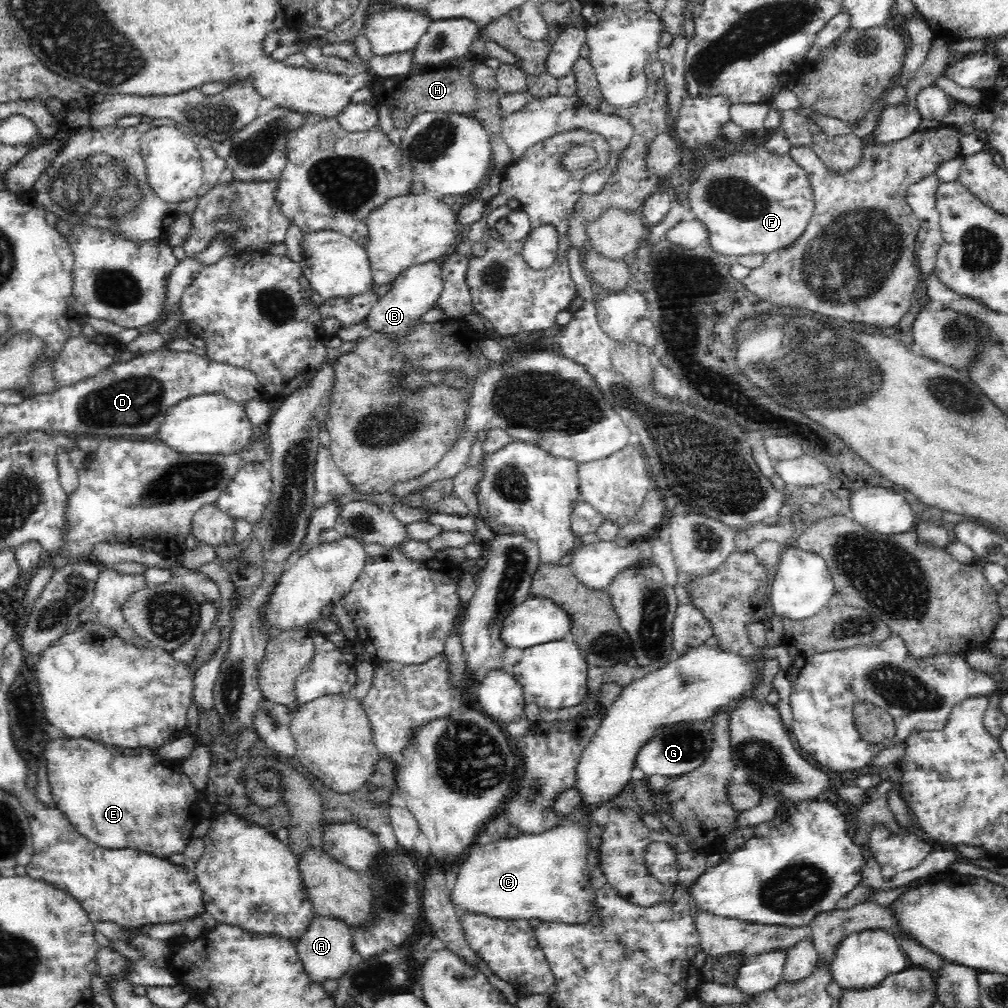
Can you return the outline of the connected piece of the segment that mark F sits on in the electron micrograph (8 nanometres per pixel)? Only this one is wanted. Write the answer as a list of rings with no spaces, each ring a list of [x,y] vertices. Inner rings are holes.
[[[752,147],[752,152],[732,151],[724,160],[712,159],[691,184],[690,206],[696,220],[708,229],[709,248],[724,256],[770,254],[790,246],[810,222],[815,209],[810,173],[789,153]]]

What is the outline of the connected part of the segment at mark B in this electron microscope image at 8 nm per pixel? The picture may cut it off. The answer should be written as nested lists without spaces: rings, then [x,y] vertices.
[[[431,261],[407,268],[393,281],[390,291],[369,311],[364,320],[368,325],[366,331],[381,334],[396,345],[406,341],[412,330],[423,324],[420,322],[420,317],[436,308],[436,302],[439,301],[440,294],[443,292],[441,261]]]

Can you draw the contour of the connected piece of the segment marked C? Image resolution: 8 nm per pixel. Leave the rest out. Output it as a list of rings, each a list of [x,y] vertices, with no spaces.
[[[568,822],[568,826],[556,826],[540,834],[521,834],[513,838],[502,838],[502,840],[496,840],[484,846],[470,846],[470,854],[460,864],[460,872],[450,892],[449,902],[452,906],[456,904],[456,906],[466,908],[468,912],[486,915],[490,918],[504,920],[539,918],[544,922],[563,922],[564,924],[584,922],[584,918],[588,918],[588,906],[592,906],[592,902],[588,902],[588,878],[584,878],[584,834],[580,834],[580,826],[572,826],[572,822]]]

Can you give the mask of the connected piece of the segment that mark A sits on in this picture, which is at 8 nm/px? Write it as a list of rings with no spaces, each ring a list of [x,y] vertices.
[[[334,915],[314,916],[308,930],[295,943],[299,961],[303,963],[304,970],[310,975],[312,981],[324,984],[326,980],[338,980],[348,972],[352,954],[355,951],[353,933],[352,926]]]

